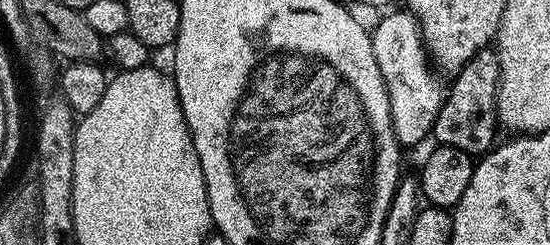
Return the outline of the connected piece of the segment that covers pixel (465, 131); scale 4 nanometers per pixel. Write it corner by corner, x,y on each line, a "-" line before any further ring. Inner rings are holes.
491,47
483,48
470,62
455,73
452,89
447,89
442,110
432,127
432,136
437,145
454,146
467,156
479,158
493,147
497,139
498,117
496,115
496,91
500,85
500,63

